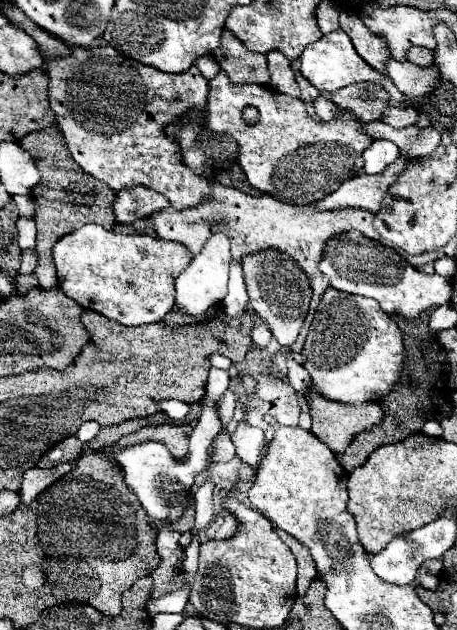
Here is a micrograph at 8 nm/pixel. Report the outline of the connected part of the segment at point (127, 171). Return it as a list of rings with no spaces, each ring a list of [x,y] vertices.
[[[111,46],[97,48],[71,48],[73,54],[63,60],[53,60],[47,66],[49,82],[49,98],[51,110],[57,116],[57,126],[61,134],[65,134],[67,148],[75,162],[89,172],[91,176],[103,180],[113,190],[131,188],[143,184],[163,196],[169,198],[171,206],[181,210],[187,206],[195,206],[205,196],[209,196],[209,178],[197,176],[191,168],[187,168],[179,156],[179,146],[165,138],[163,128],[171,124],[177,116],[189,112],[189,108],[205,110],[207,104],[207,80],[199,72],[197,66],[191,66],[181,74],[167,74],[153,66],[143,66],[141,62],[123,56]]]

